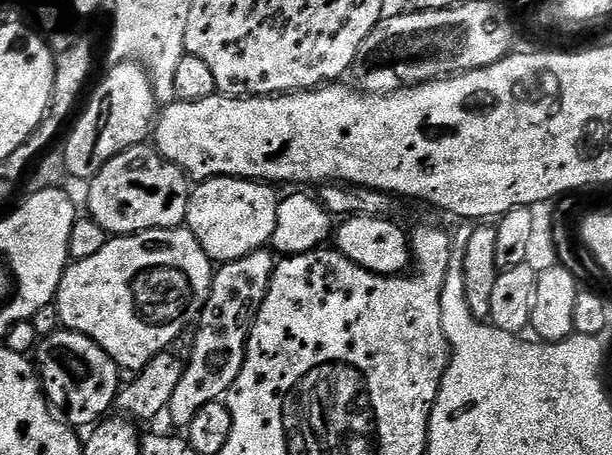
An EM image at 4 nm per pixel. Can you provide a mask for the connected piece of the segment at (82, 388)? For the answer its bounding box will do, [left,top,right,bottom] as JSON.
[33,331,121,427]

